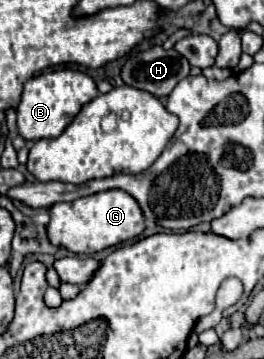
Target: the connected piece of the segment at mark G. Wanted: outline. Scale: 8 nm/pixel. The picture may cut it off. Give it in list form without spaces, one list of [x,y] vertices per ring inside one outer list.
[[[110,189],[102,193],[94,193],[82,199],[76,199],[72,203],[56,203],[48,209],[50,223],[48,223],[48,239],[56,247],[66,247],[72,253],[80,255],[94,255],[102,249],[116,247],[124,241],[130,241],[146,229],[142,209],[138,207],[138,201],[122,191],[122,189]]]

